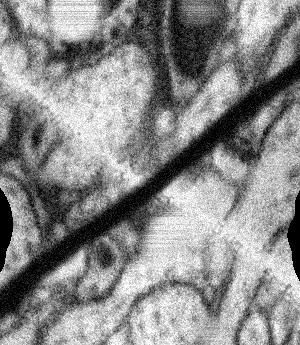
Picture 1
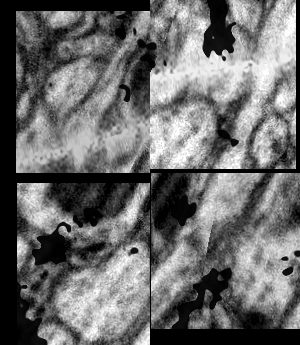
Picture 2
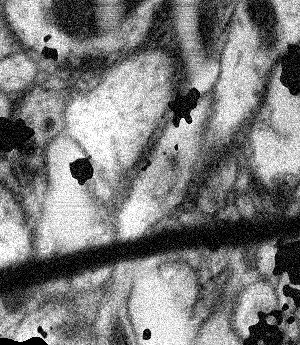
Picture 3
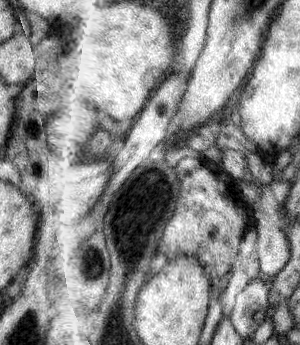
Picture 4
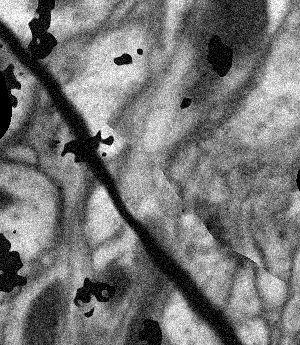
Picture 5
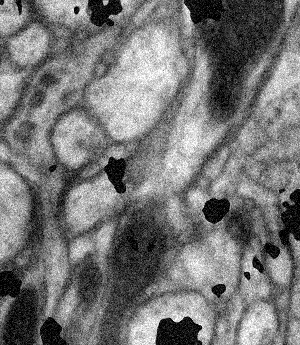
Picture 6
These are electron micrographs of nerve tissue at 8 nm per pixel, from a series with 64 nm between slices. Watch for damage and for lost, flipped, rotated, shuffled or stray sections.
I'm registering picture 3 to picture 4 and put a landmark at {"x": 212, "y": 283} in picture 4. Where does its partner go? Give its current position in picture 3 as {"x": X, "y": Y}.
{"x": 202, "y": 284}

